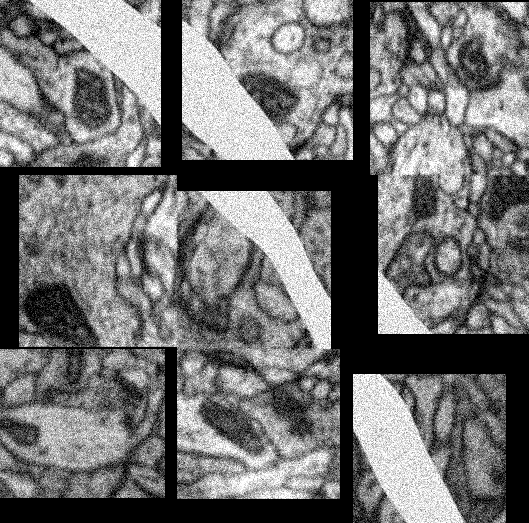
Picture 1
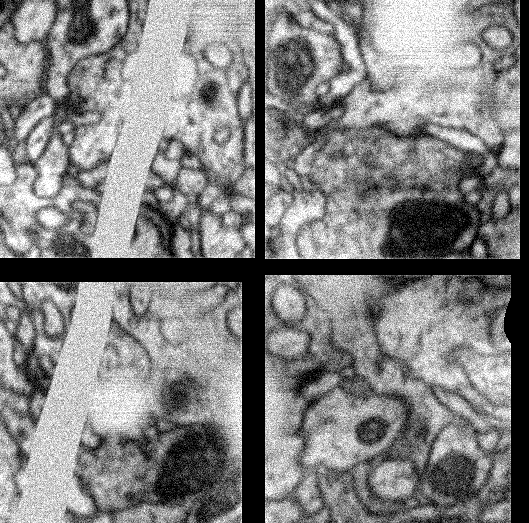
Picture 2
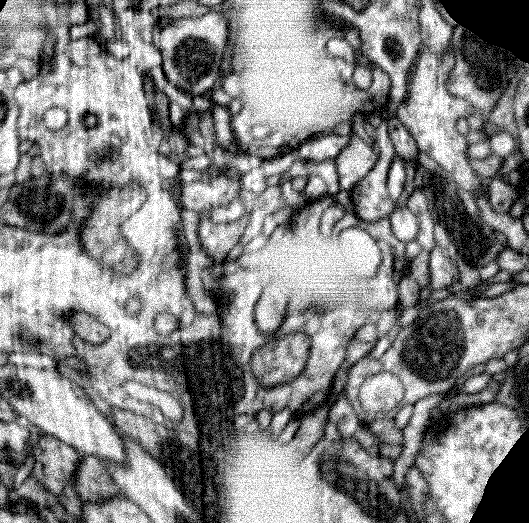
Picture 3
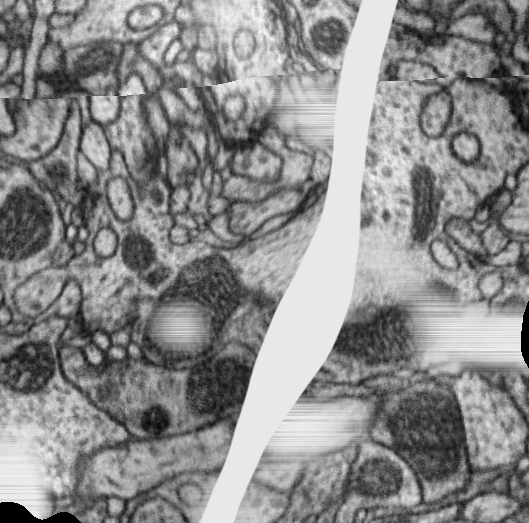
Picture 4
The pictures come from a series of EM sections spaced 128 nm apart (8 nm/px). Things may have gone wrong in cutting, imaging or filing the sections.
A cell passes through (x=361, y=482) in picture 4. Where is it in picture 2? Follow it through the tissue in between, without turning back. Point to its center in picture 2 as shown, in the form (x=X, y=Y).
(x=394, y=479)

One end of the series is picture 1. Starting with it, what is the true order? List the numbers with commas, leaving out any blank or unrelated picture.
1, 2, 3, 4

